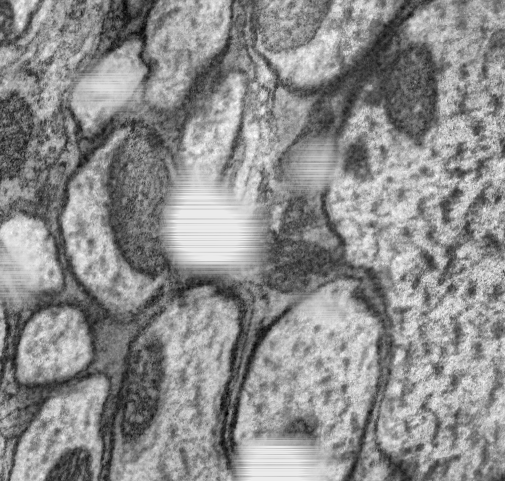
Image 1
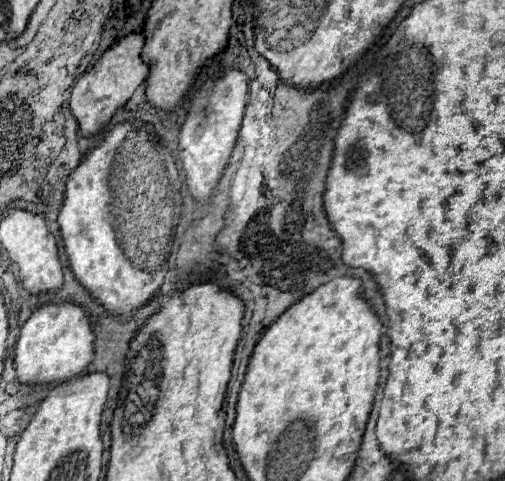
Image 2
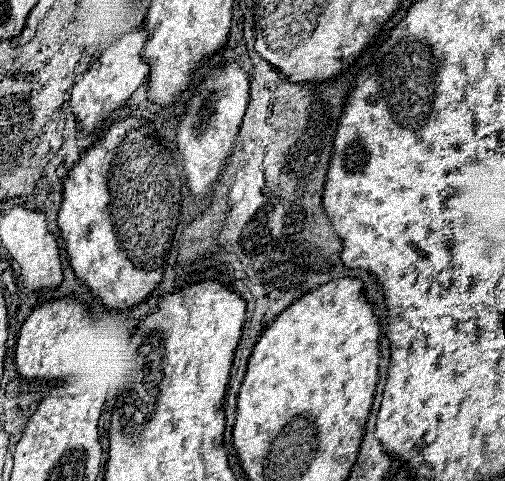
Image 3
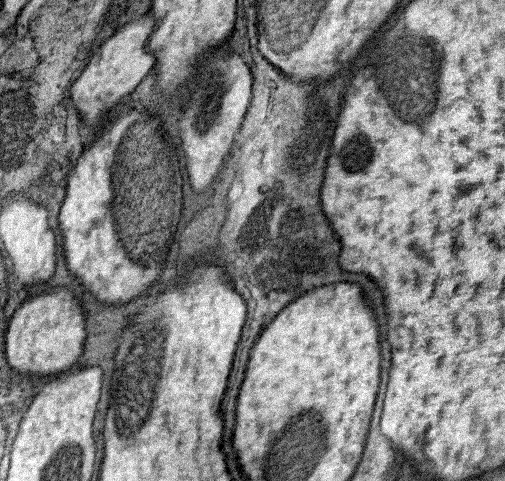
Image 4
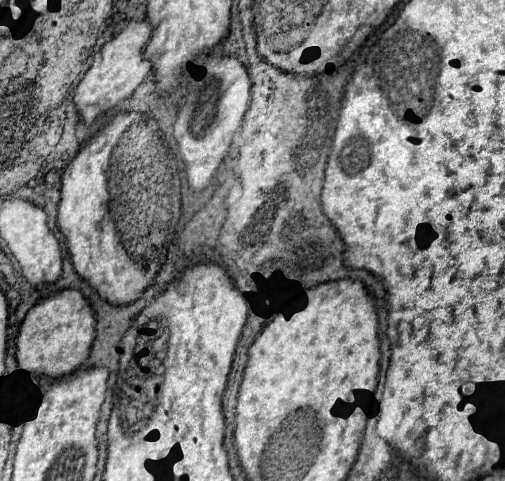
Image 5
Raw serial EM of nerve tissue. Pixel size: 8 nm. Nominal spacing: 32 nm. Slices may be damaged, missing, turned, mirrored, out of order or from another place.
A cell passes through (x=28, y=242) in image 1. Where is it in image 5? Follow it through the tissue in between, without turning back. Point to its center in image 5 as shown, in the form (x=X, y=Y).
(x=23, y=225)

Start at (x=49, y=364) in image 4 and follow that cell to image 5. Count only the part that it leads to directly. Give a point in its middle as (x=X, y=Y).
(x=53, y=340)

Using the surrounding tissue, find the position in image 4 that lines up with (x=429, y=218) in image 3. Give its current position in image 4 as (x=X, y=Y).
(x=437, y=218)

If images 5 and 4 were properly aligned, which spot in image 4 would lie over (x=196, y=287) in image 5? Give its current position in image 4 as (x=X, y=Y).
(x=197, y=286)

